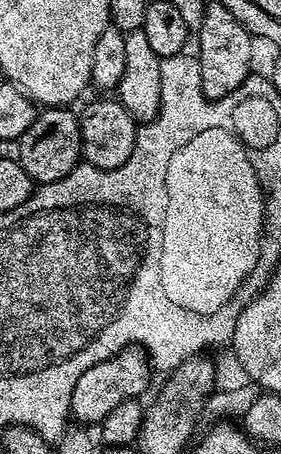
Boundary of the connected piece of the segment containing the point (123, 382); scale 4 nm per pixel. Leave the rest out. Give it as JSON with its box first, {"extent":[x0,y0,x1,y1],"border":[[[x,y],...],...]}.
{"extent":[70,346,153,425],"border":[[[137,346],[119,351],[113,357],[93,365],[93,369],[85,369],[85,373],[81,373],[77,385],[73,385],[71,394],[70,414],[73,416],[74,422],[76,419],[79,422],[76,424],[79,425],[87,425],[83,423],[102,424],[103,419],[109,417],[109,413],[113,413],[113,409],[117,409],[117,405],[130,399],[139,399],[142,391],[150,385],[151,375],[153,376],[151,360],[148,359],[146,351]]]}

